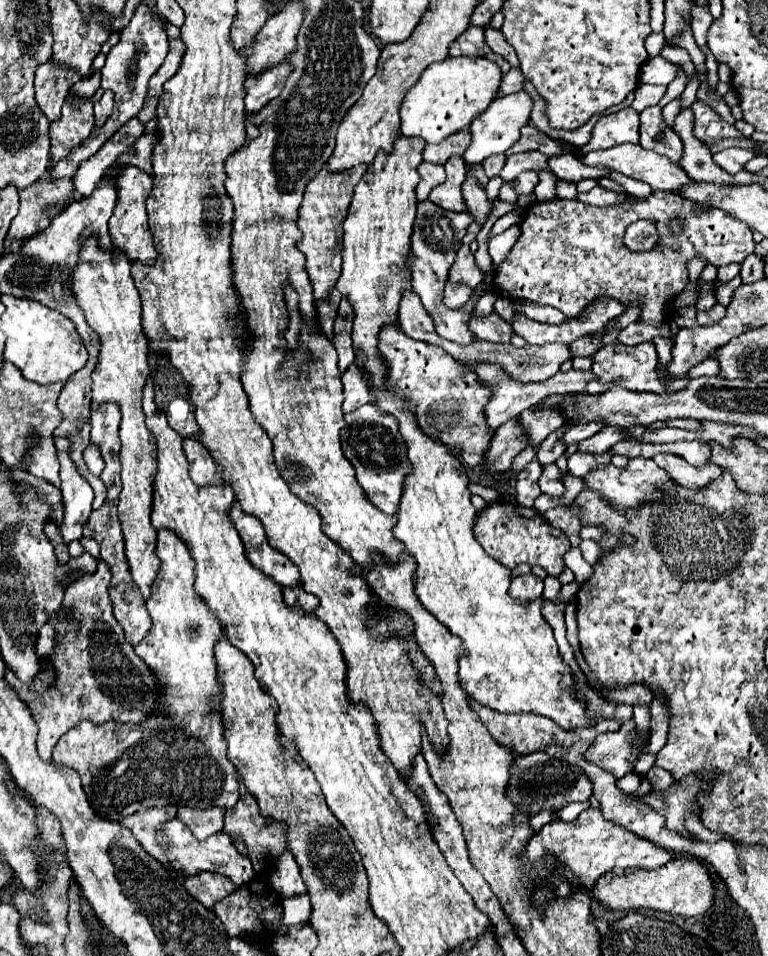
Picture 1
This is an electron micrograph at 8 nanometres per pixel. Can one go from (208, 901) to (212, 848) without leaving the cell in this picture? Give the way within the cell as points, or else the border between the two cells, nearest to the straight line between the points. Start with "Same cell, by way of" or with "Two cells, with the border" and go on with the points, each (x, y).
Two cells, with the border (187, 877), (198, 874), (201, 871), (215, 872), (225, 874), (239, 887)

